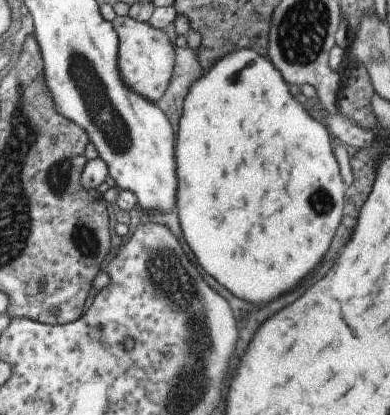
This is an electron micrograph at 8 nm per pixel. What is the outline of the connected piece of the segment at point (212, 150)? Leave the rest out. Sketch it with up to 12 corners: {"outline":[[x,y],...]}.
{"outline":[[268,57],[190,88],[177,212],[268,303],[322,259],[344,185]]}

